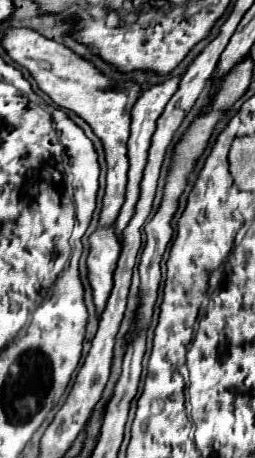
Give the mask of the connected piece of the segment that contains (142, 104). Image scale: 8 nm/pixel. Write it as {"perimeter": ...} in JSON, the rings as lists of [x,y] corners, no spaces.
{"perimeter":[[[168,78],[164,80],[162,84],[156,84],[152,88],[148,88],[134,104],[132,108],[132,126],[130,126],[130,140],[128,140],[128,158],[130,158],[130,170],[128,170],[128,188],[126,188],[126,202],[118,214],[118,220],[116,220],[116,232],[118,236],[122,236],[122,230],[124,226],[128,226],[130,218],[132,218],[132,210],[136,206],[136,198],[140,198],[140,182],[142,182],[142,172],[144,172],[144,166],[146,166],[146,158],[148,158],[148,148],[150,148],[150,140],[152,140],[152,134],[154,134],[154,128],[156,128],[156,120],[158,116],[162,114],[164,106],[168,104],[168,100],[172,98],[176,86],[178,86],[180,78]]]}

